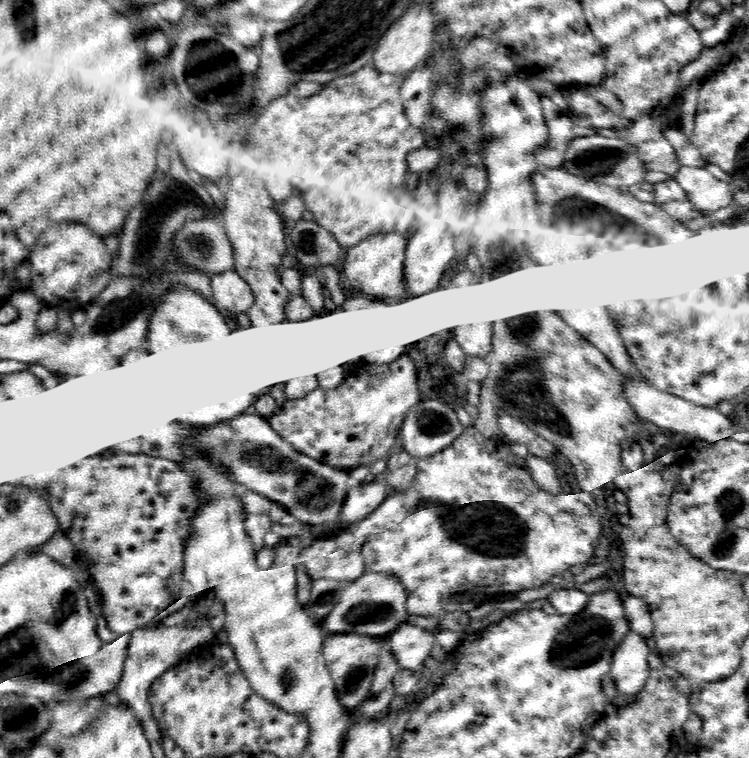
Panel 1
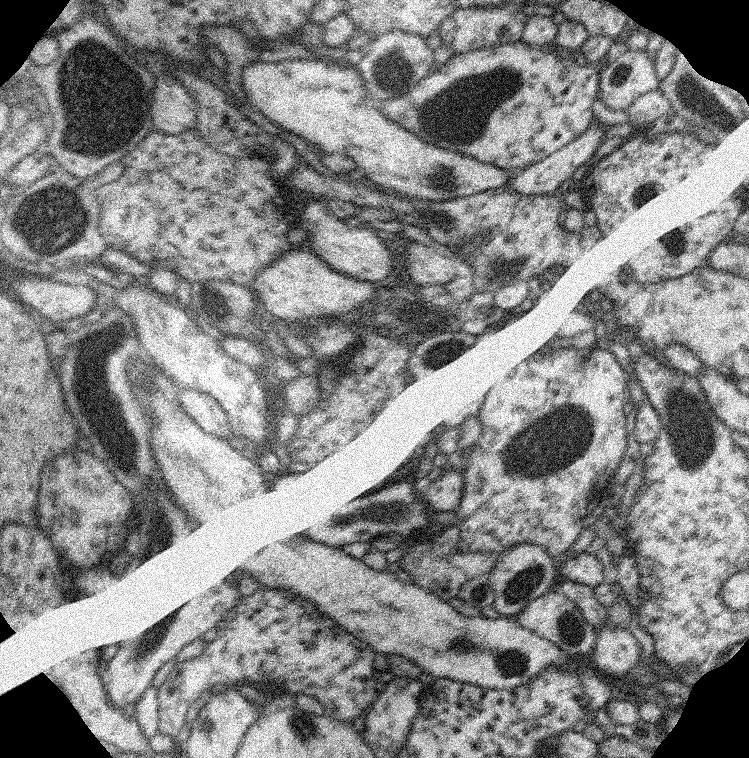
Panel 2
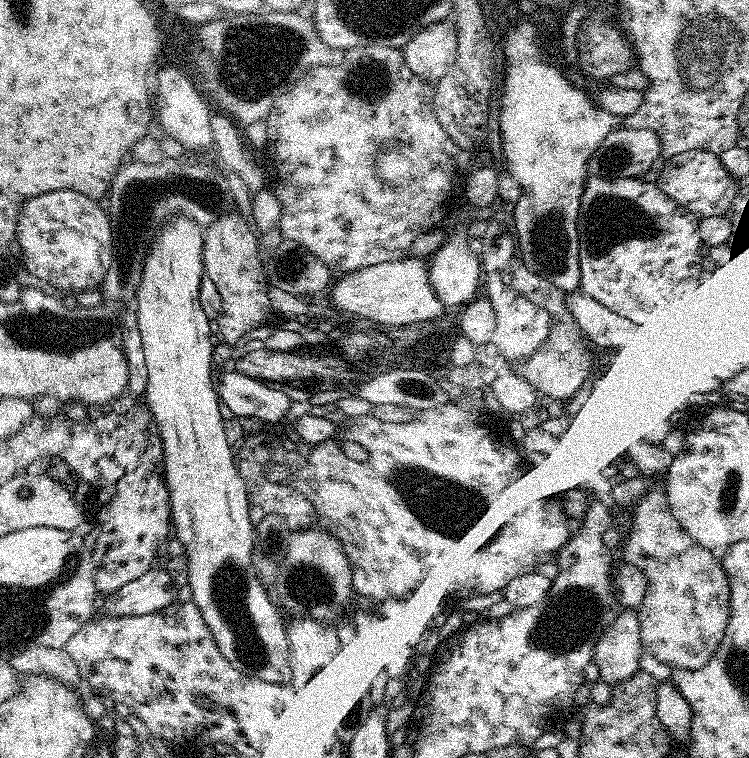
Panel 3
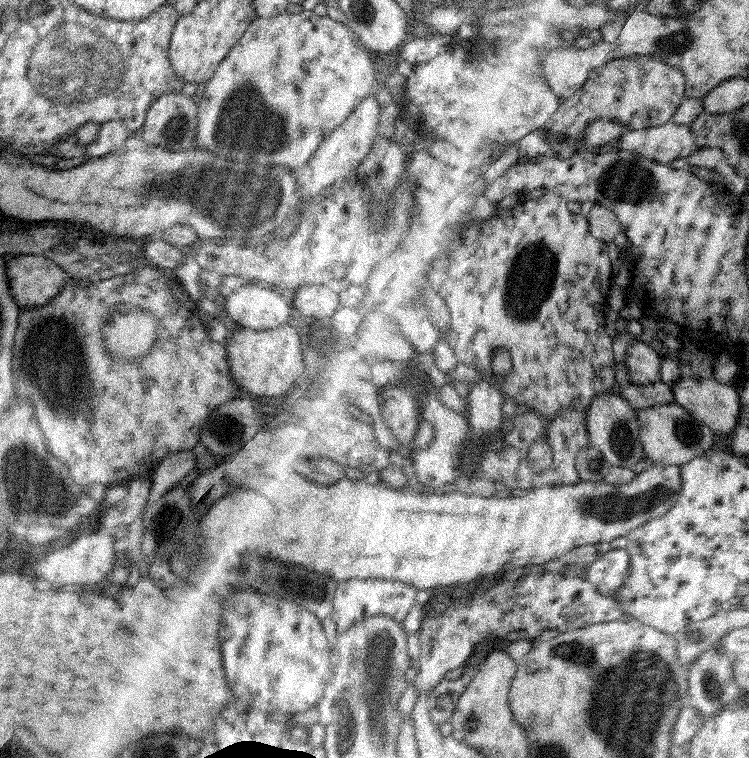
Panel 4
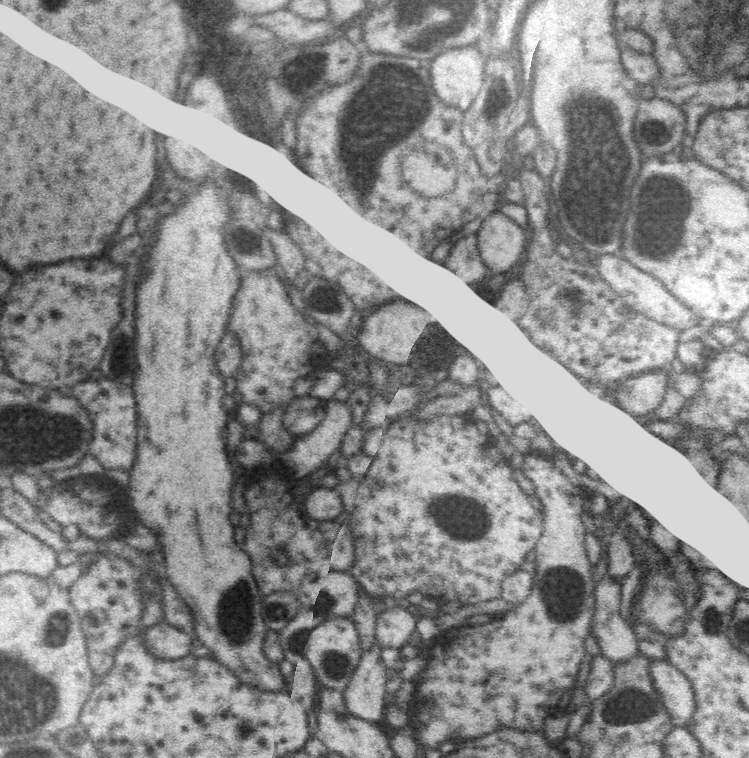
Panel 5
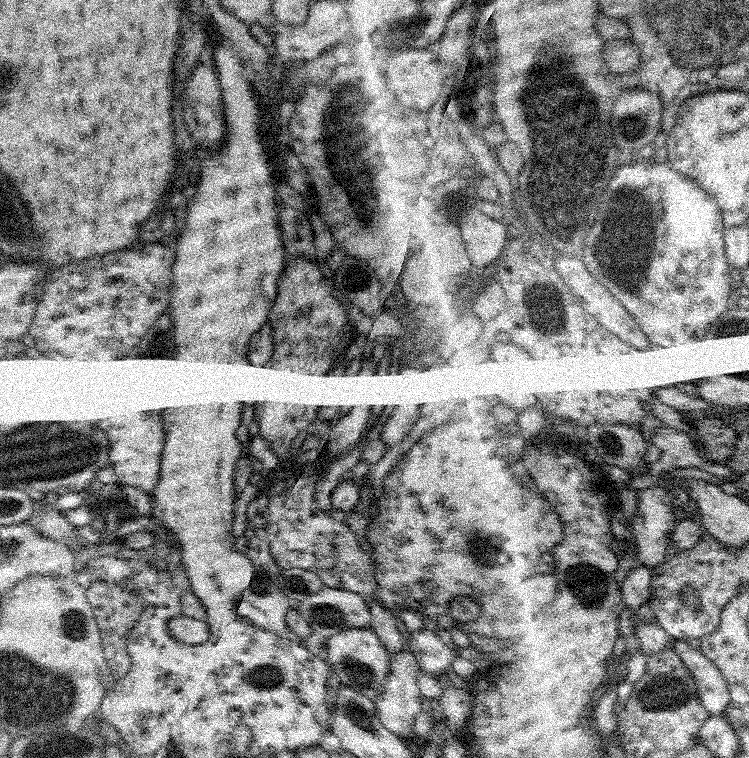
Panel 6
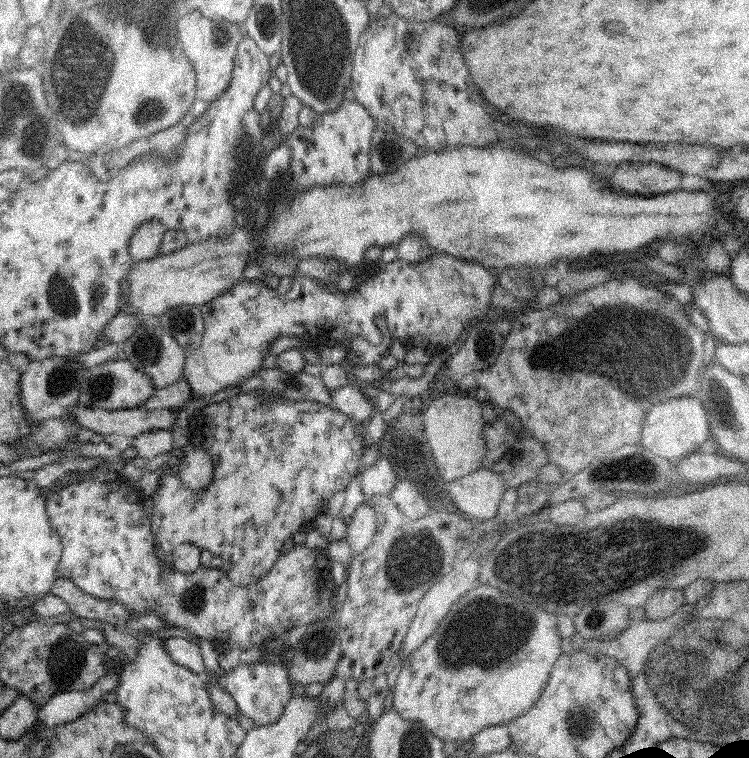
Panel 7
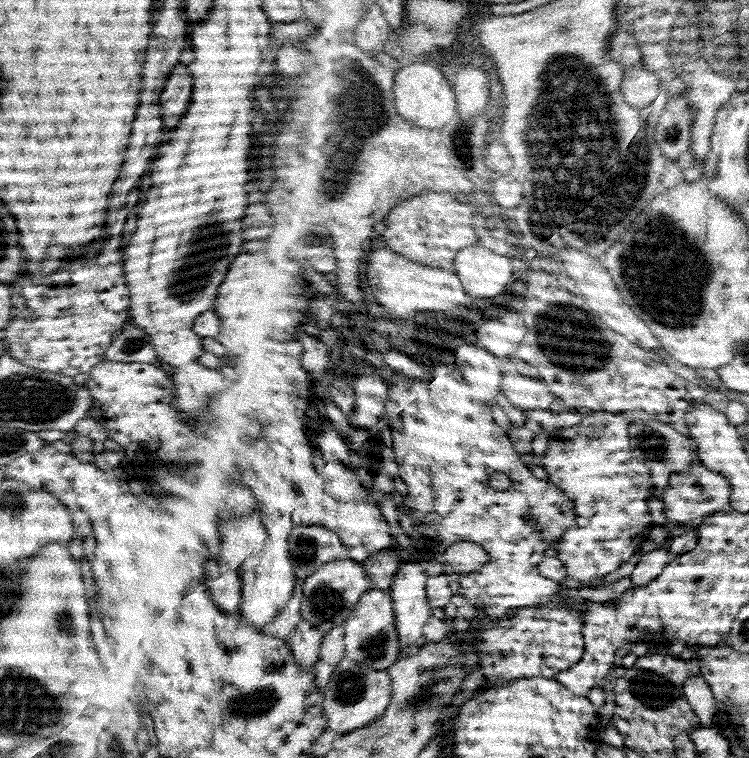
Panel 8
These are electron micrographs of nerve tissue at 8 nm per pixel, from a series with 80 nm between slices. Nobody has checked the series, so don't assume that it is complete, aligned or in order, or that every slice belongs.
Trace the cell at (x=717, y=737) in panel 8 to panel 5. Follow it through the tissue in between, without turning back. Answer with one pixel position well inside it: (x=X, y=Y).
(x=681, y=746)

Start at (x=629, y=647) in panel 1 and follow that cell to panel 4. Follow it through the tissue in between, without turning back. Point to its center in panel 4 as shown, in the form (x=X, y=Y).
(x=666, y=142)

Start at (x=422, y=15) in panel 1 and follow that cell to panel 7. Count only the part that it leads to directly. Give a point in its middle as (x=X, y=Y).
(x=678, y=427)

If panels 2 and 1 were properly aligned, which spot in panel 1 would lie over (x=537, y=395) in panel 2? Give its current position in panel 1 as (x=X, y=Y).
(x=477, y=491)

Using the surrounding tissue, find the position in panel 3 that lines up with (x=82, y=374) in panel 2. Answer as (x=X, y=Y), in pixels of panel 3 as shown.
(x=146, y=185)

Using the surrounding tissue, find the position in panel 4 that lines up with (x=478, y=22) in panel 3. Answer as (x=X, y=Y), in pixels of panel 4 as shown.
(x=8, y=237)

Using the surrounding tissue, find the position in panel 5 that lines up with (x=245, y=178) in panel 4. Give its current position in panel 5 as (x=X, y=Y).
(x=612, y=210)

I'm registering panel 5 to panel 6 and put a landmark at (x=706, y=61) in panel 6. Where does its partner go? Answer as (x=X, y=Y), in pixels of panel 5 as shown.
(x=722, y=76)

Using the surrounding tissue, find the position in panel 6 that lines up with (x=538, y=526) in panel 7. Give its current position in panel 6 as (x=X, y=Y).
(x=522, y=184)

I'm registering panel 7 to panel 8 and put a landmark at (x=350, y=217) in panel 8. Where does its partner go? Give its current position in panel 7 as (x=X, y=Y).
(x=513, y=380)

